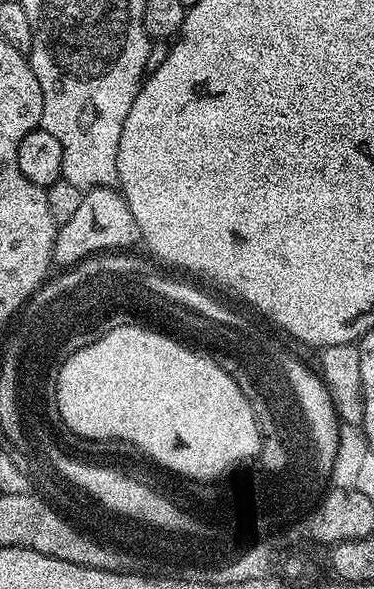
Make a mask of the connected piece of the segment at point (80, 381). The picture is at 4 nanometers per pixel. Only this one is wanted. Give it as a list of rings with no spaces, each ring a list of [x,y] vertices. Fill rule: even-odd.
[[[120,326],[111,332],[107,332],[99,340],[91,345],[84,346],[79,352],[75,352],[62,364],[57,378],[57,409],[61,413],[62,420],[69,432],[77,433],[81,438],[94,438],[101,442],[104,438],[118,438],[121,442],[130,442],[137,450],[142,450],[144,457],[150,462],[164,462],[173,470],[181,473],[196,475],[197,478],[204,475],[216,474],[218,468],[224,470],[230,463],[230,459],[241,458],[242,455],[252,453],[257,446],[257,434],[251,421],[251,410],[246,406],[244,399],[237,395],[235,386],[229,381],[227,375],[220,372],[219,368],[212,367],[209,360],[197,358],[193,352],[181,347],[174,342],[166,342],[158,334],[146,334],[144,326]]]

